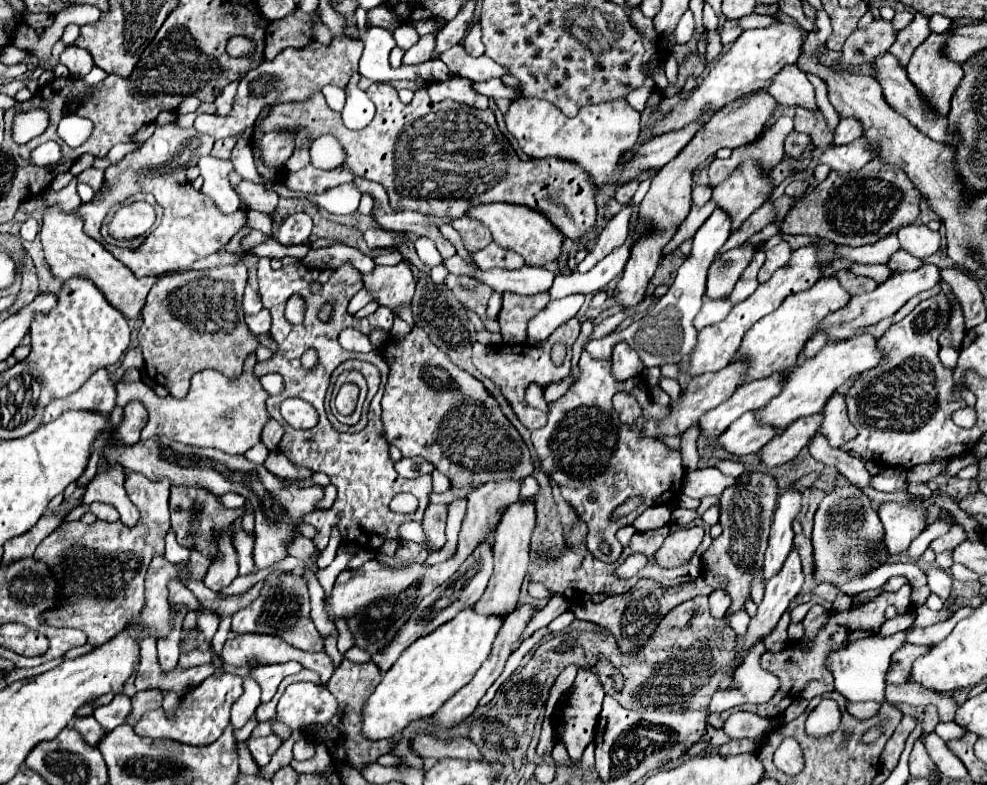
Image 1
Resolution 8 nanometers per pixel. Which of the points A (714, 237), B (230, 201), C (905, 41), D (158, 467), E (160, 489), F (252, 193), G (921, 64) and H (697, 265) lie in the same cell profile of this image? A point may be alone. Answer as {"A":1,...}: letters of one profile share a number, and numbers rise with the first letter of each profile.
{"A":1,"B":2,"C":3,"D":4,"E":5,"F":6,"G":7,"H":1}

